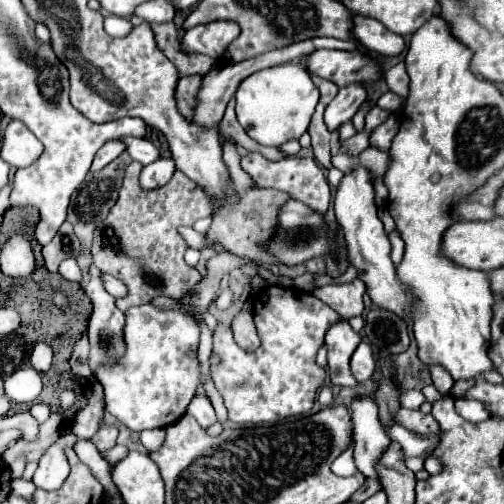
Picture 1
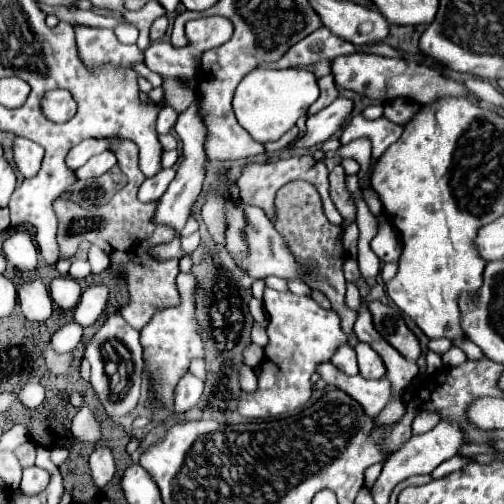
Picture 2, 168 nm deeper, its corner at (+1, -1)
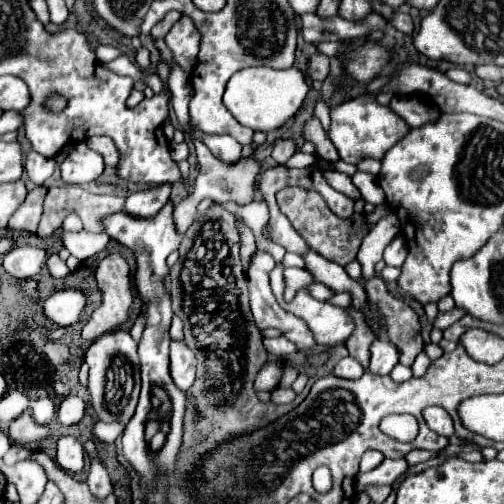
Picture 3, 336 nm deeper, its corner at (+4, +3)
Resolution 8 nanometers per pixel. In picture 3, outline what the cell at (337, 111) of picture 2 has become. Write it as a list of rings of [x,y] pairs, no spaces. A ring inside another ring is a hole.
[[[280,140],[274,150],[272,150],[272,158],[278,162],[278,164],[286,164],[290,160],[290,156],[296,152],[296,144],[292,140]]]

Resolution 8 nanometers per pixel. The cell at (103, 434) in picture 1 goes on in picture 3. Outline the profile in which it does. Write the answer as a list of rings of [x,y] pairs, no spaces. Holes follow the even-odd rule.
[[[88,440],[86,442],[86,452],[88,452],[88,456],[90,456],[90,460],[92,460],[92,466],[90,466],[90,470],[88,470],[88,488],[90,488],[90,492],[92,492],[92,496],[96,498],[96,500],[104,500],[108,494],[112,494],[112,484],[110,484],[110,476],[108,476],[108,472],[106,472],[106,468],[100,464],[100,460],[98,460],[98,452],[96,452],[96,446],[94,446],[94,442],[92,440]]]

